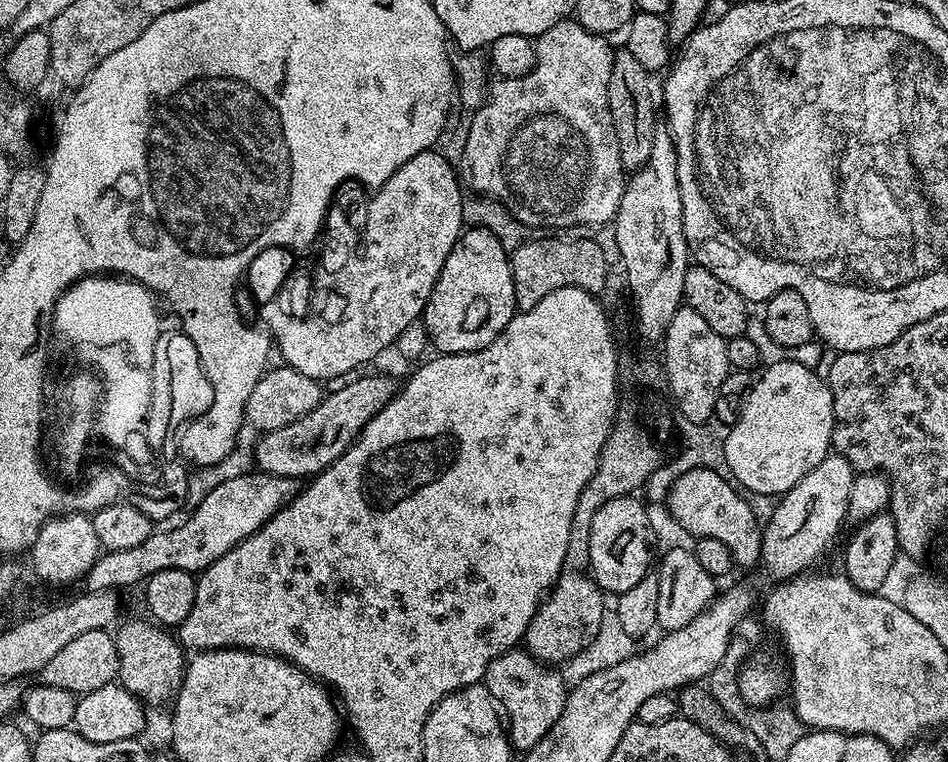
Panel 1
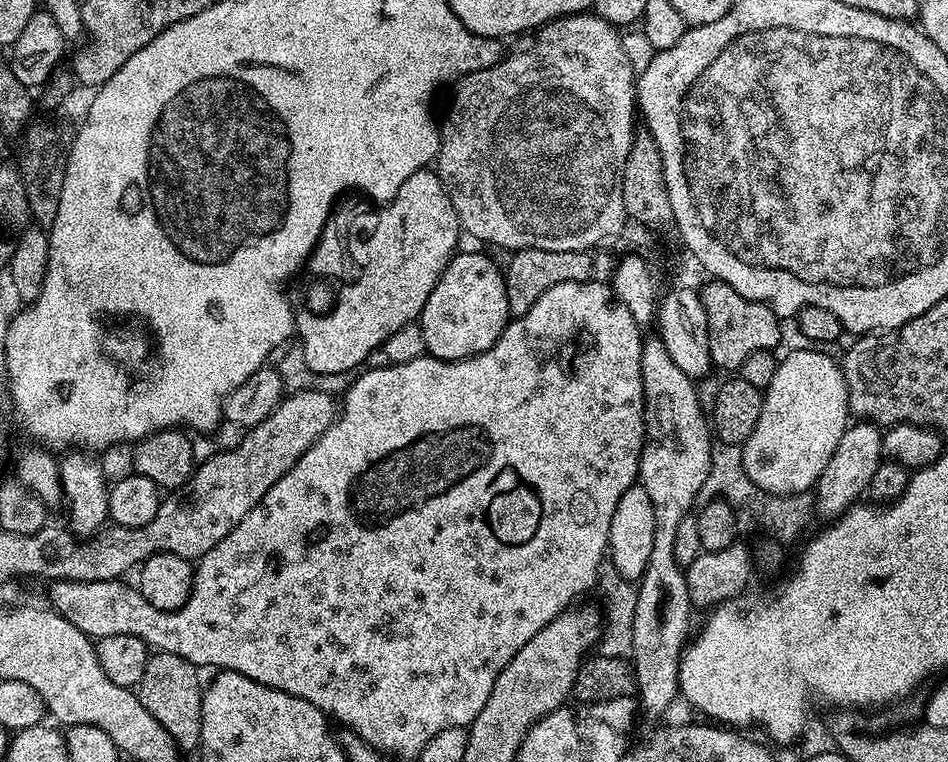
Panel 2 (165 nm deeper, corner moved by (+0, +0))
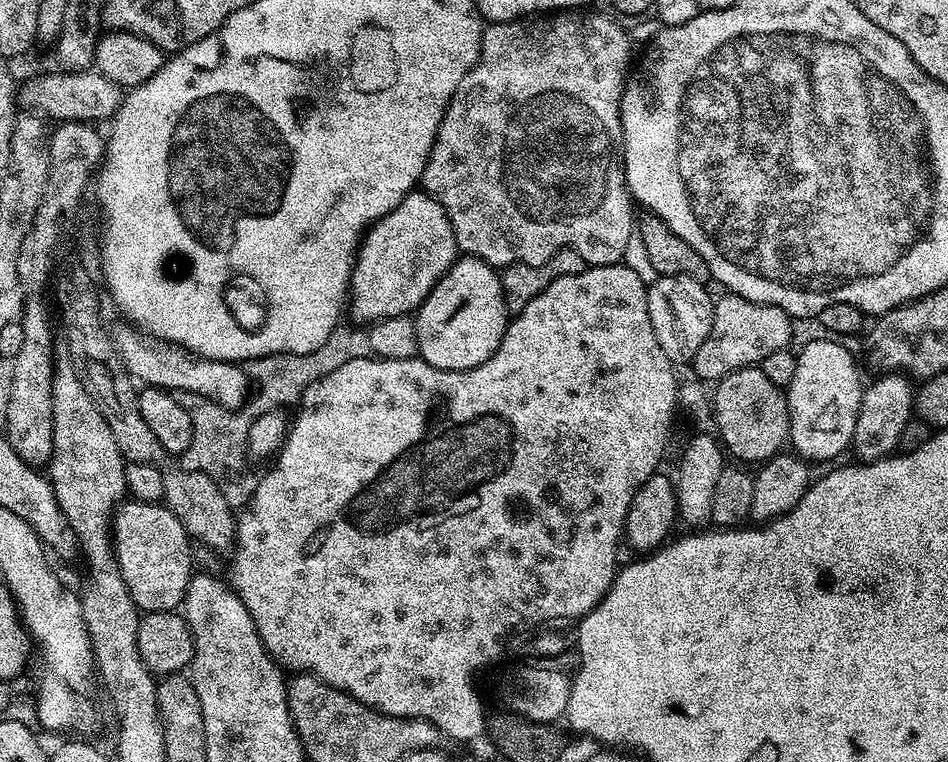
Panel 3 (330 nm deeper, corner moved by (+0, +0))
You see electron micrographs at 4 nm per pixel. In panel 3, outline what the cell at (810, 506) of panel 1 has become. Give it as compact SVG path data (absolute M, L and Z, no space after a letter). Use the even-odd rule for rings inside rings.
M880 374L877 377L872 385L869 383L864 389L858 422L852 435L850 448L853 453L856 451L855 459L860 462L893 455L900 447L902 430L906 430L908 421L914 416L913 381L902 374Z

